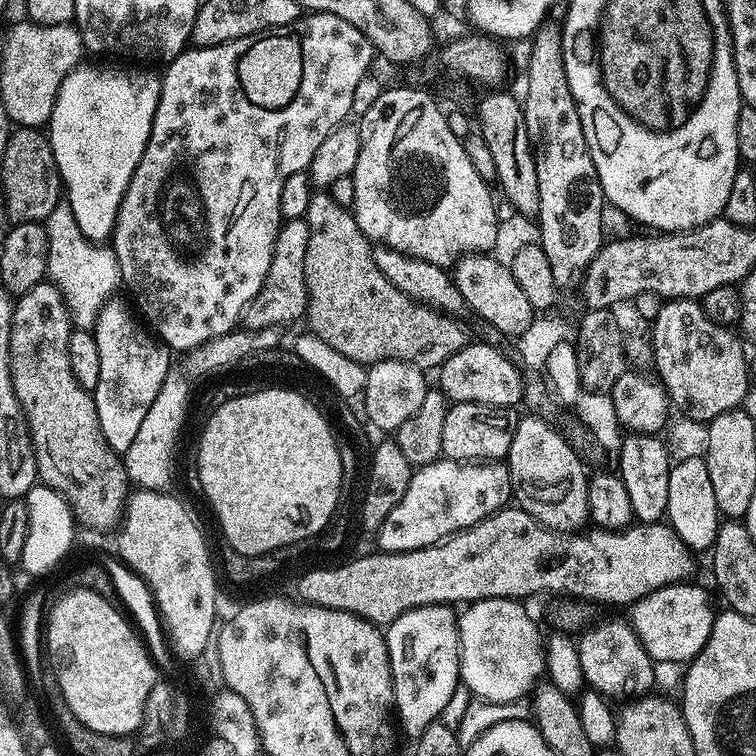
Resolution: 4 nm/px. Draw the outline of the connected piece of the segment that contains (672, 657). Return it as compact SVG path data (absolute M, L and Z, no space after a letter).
M690 582L652 591L631 605L630 623L653 661L690 662L704 648L716 617L704 589Z

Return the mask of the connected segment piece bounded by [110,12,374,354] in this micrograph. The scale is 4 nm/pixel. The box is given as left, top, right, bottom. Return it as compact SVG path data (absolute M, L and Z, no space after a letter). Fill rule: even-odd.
M312 12L301 15L300 19L293 22L290 26L291 32L292 36L287 36L289 33L284 30L276 30L271 34L257 32L255 36L243 36L209 48L192 46L181 52L165 67L168 69L162 72L160 101L156 104L150 138L130 178L128 189L124 192L110 244L115 248L116 257L120 263L121 281L125 285L129 284L136 291L137 298L141 300L140 308L144 311L145 318L152 323L151 331L169 349L176 352L178 350L180 354L187 353L202 342L210 338L218 338L237 327L248 303L256 297L258 290L264 287L264 276L270 270L276 235L280 233L282 227L280 215L282 182L286 182L290 174L305 171L311 165L318 146L322 146L326 134L330 134L349 119L348 108L356 100L356 91L359 90L364 75L365 78L369 75L374 57L372 43L365 36L361 36L358 29L350 26L350 22L329 12ZM308 32L312 32L316 40L300 45L300 40L306 39Z

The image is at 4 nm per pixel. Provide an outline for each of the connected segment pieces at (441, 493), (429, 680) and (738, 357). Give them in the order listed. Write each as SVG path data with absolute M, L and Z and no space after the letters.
M441 458L433 464L427 464L415 469L410 478L410 486L406 486L406 494L402 494L402 502L390 510L386 522L382 522L380 531L375 533L379 551L409 552L419 548L429 548L432 544L439 544L442 540L472 528L482 522L493 512L500 511L509 503L508 495L514 492L514 481L507 463L504 462L469 462L466 460L452 460Z
M425 604L420 608L412 608L408 612L402 613L397 620L393 620L390 625L390 635L387 637L389 644L389 656L397 664L404 664L408 671L408 676L412 679L412 688L416 693L412 700L404 704L408 713L405 714L404 728L412 738L415 738L433 723L443 713L446 702L450 702L450 694L454 694L456 685L461 683L460 675L460 626L457 613L452 613L451 607L442 604Z
M672 298L660 307L658 318L651 321L650 339L654 351L654 364L660 370L662 387L669 401L681 408L689 420L707 422L723 412L735 412L748 396L748 360L744 348L722 324L710 322L699 303L692 298Z

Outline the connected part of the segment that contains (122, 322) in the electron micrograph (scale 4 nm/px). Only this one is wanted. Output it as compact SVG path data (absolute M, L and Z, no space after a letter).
M109 299L103 305L92 328L99 352L99 378L92 393L103 436L110 447L123 454L169 377L172 354L167 347L159 349L159 343L149 331L138 329L127 306L116 299Z

